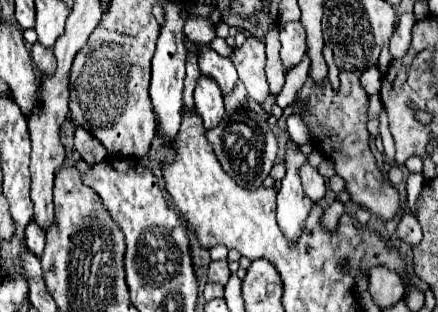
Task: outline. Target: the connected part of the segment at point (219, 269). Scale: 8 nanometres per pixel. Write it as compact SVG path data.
M219 260L219 262L211 262L209 270L207 270L207 280L213 284L221 284L225 286L229 282L229 268L227 268L227 260Z

